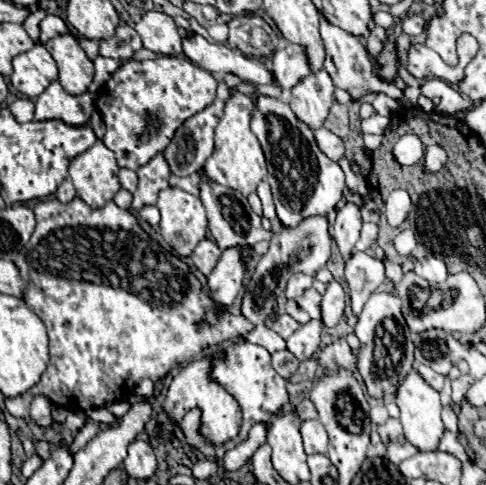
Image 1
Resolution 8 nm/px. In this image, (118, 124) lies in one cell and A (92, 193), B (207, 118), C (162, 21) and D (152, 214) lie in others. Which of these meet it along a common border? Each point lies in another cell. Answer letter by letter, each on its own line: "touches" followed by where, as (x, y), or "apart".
A: touches (112, 151)
B: touches (193, 114)
C: touches (170, 55)
D: apart

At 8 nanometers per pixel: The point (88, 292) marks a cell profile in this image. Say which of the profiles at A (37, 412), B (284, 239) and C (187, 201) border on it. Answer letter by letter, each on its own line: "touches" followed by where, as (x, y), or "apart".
A: touches (33, 399)
B: touches (247, 319)
C: touches (178, 255)

